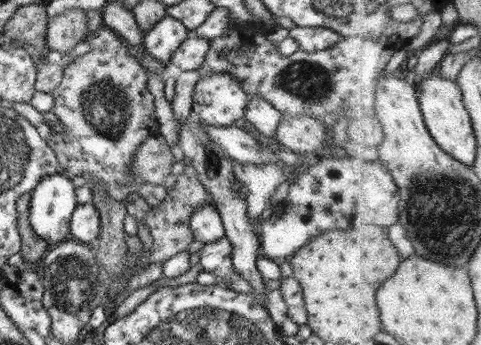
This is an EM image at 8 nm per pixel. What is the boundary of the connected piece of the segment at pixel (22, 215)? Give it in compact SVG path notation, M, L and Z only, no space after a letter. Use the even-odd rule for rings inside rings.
M27 192L20 195L20 198L16 200L17 228L21 239L20 255L25 263L34 264L32 269L26 269L28 271L34 271L34 267L37 266L40 259L48 250L49 245L44 239L40 239L30 227L28 221L28 206L31 193Z

